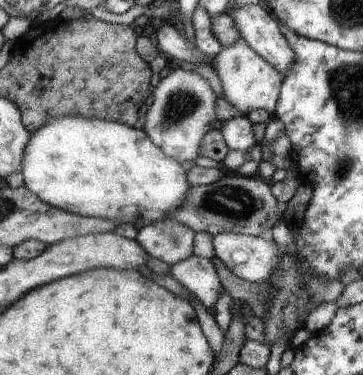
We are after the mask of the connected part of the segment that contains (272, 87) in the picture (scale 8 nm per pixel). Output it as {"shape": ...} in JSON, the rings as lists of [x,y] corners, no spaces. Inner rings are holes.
{"shape":[[[239,39],[235,44],[223,47],[223,50],[213,57],[213,69],[223,85],[222,96],[237,112],[244,116],[256,108],[266,110],[271,116],[277,112],[277,98],[281,97],[285,77],[246,40]]]}

